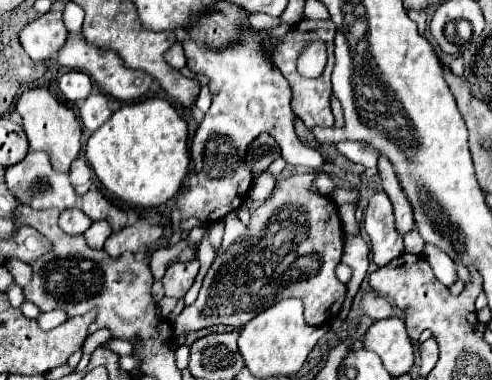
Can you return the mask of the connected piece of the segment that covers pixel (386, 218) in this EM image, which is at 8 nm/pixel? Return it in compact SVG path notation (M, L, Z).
M378 191L370 197L370 203L364 211L364 229L372 241L372 261L382 267L394 257L404 253L402 237L396 233L392 205L384 191Z

